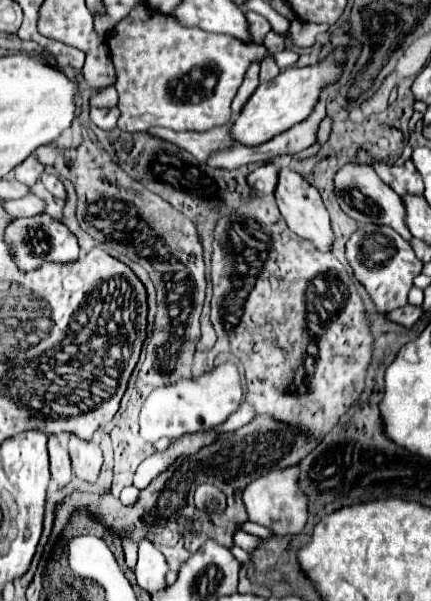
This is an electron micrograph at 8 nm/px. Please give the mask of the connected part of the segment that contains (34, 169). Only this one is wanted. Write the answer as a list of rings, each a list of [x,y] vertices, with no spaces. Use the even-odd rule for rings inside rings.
[[[26,158],[20,166],[16,166],[16,180],[34,186],[40,180],[40,174],[44,172],[44,164],[40,164],[36,158]]]

